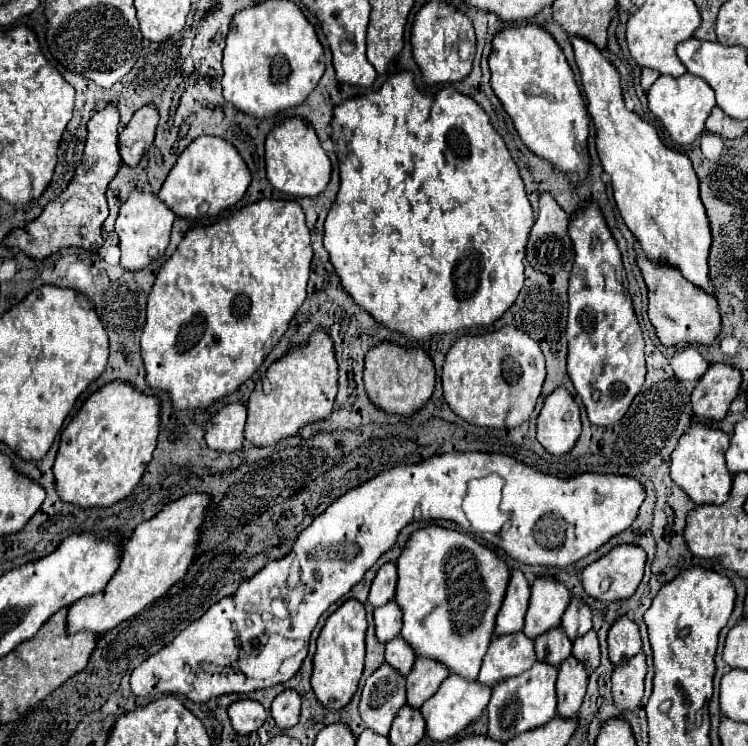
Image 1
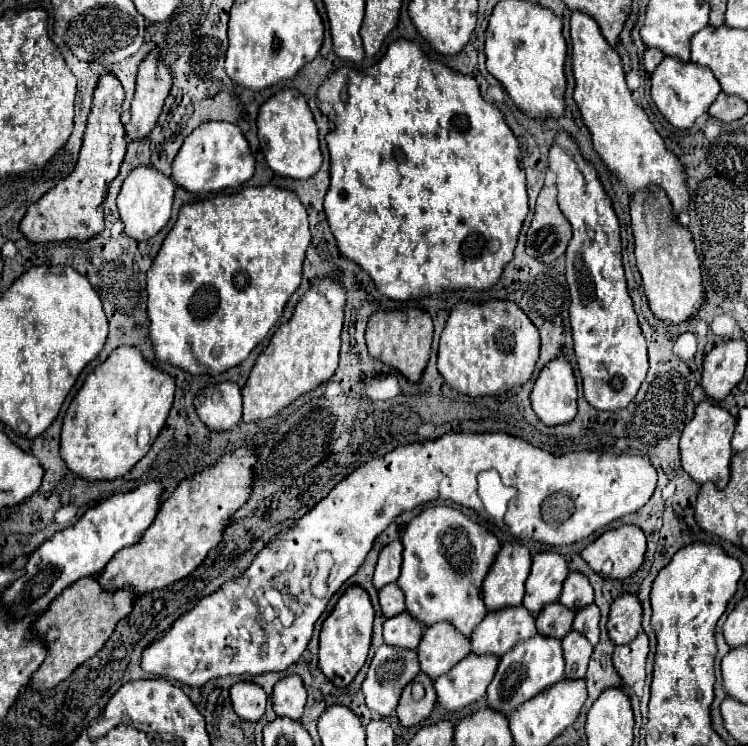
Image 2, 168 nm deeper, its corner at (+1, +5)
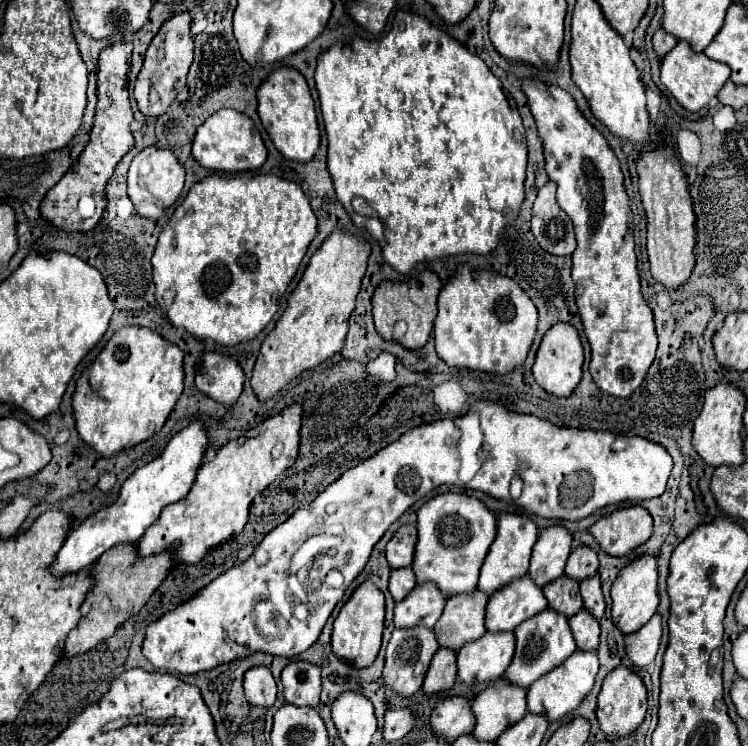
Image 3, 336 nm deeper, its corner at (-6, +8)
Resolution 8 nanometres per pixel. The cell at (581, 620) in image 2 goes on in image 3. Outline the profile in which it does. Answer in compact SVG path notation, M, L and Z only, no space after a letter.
M599 576L587 578L587 582L581 582L581 596L583 596L583 608L595 618L601 620L605 612L605 600L601 594Z

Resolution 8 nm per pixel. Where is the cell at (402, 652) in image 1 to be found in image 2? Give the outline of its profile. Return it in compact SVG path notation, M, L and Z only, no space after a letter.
M402 611L398 617L390 617L384 621L384 643L416 649L422 639L422 625L416 625L412 617L408 619L408 611Z

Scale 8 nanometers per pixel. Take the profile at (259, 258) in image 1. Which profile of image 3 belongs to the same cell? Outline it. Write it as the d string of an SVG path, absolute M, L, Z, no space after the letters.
M253 174L253 176L229 176L229 178L221 178L221 176L207 176L205 180L197 182L189 194L185 196L185 200L181 202L181 206L175 210L175 214L171 216L169 224L163 228L163 232L159 234L159 242L155 248L155 254L151 258L153 264L153 282L157 286L157 304L161 308L161 314L169 320L171 326L177 328L185 328L191 336L195 338L211 338L213 342L221 344L221 346L235 346L239 342L245 340L253 340L257 338L257 334L271 322L271 318L275 316L275 312L279 310L279 300L283 298L283 294L287 292L287 286L291 284L295 272L299 270L299 264L311 244L311 240L317 234L317 218L309 206L307 196L303 194L303 190L289 180L271 176L271 174Z

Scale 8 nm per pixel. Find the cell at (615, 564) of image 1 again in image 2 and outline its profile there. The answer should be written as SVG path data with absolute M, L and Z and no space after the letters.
M636 525L608 529L582 549L582 557L596 573L600 573L604 561L612 561L612 579L624 579L632 575L644 563L644 553L646 535Z

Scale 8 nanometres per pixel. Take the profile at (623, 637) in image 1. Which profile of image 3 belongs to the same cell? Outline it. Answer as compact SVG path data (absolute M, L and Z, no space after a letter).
M643 556L633 560L629 566L625 566L619 574L619 578L613 582L611 588L613 598L613 622L623 634L633 634L641 626L645 626L651 616L657 612L657 558Z

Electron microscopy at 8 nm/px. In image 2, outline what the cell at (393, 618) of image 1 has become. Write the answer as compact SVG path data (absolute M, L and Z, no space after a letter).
M396 583L384 585L384 589L380 589L380 605L382 605L382 613L386 619L402 613L406 609L402 589Z

